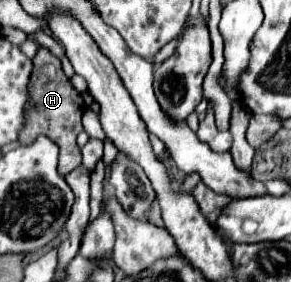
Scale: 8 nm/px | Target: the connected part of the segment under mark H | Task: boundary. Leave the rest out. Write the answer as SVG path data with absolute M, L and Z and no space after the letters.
M35 55L29 81L29 107L25 107L25 127L17 141L21 145L29 145L33 143L33 139L37 139L37 135L47 135L59 147L57 171L65 177L69 171L81 165L81 151L75 139L83 131L83 111L85 103L81 95L73 89L69 77L63 73L61 61L55 55Z

